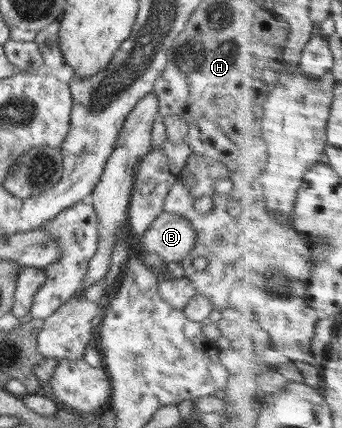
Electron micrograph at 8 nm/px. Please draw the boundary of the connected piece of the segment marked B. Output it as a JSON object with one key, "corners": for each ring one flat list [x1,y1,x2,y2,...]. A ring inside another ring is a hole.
{"corners":[[163,211,143,235,144,250,158,254,164,265,186,261,194,249,196,233,185,219]]}

